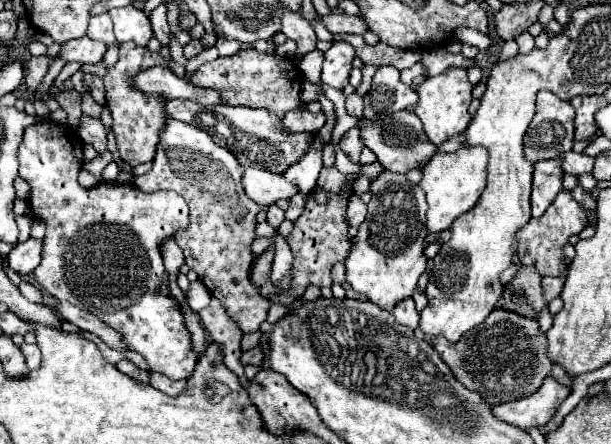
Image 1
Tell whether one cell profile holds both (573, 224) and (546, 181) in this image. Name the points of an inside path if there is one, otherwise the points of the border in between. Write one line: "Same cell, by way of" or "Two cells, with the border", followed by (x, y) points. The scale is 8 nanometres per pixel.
Two cells, with the border (532, 218), (538, 219), (541, 215), (544, 215), (545, 211), (555, 200), (555, 197), (564, 190)

